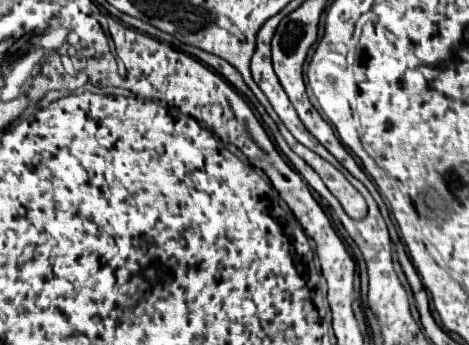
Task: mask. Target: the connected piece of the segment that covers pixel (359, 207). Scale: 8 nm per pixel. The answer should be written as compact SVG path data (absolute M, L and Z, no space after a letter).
M292 148L308 166L312 166L312 170L322 178L322 182L326 184L326 188L336 196L336 200L342 204L344 212L352 218L352 220L362 220L366 216L366 202L360 196L360 192L344 178L344 174L340 170L336 170L332 164L328 164L326 160L322 160L318 154L314 154L308 148Z

